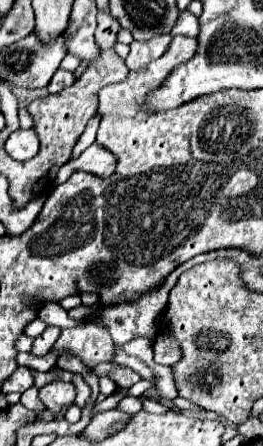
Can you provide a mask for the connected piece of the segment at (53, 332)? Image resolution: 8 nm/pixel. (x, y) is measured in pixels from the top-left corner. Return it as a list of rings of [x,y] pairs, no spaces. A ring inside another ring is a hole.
[[[46,327],[46,331],[40,335],[40,337],[36,337],[34,339],[34,347],[32,347],[32,351],[30,353],[34,353],[34,355],[46,355],[50,349],[52,349],[52,345],[56,343],[56,339],[60,337],[60,327]]]

